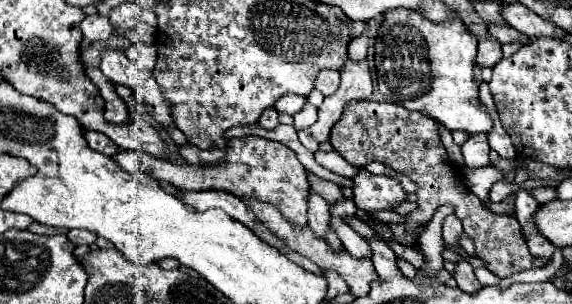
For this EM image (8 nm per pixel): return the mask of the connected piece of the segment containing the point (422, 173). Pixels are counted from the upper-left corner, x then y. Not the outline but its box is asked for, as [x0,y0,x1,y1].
[329,100,547,278]

